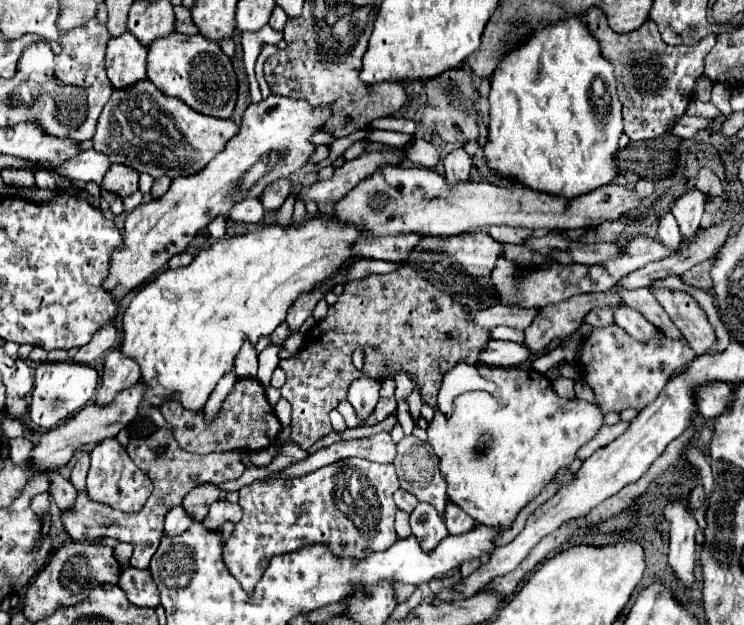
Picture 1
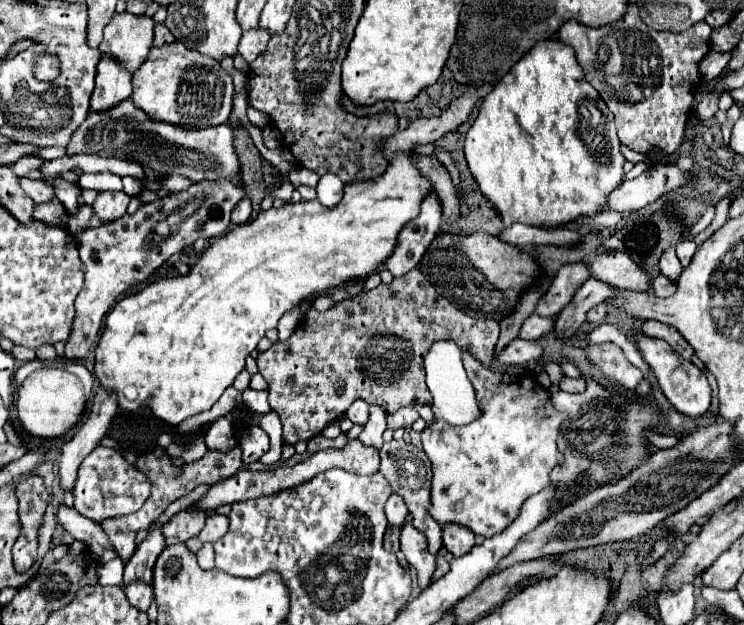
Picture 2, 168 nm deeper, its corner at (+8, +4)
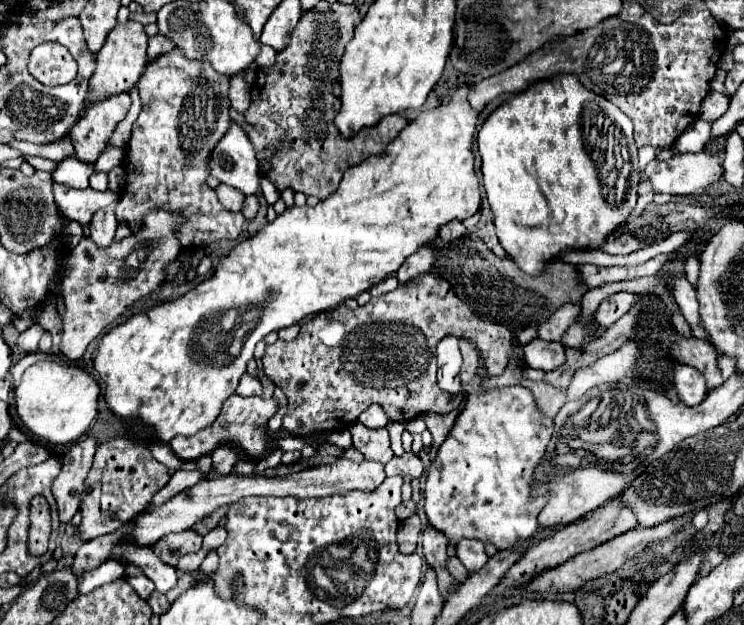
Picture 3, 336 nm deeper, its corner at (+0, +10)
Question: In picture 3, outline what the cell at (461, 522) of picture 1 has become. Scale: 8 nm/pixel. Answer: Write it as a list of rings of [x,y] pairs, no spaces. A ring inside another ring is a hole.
[[[461,540],[457,544],[457,558],[471,574],[479,572],[489,560],[489,556],[485,554],[485,546],[479,544],[479,540]]]

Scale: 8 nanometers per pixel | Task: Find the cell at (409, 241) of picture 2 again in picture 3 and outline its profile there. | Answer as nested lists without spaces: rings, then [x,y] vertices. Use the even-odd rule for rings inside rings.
[[[421,248],[419,252],[415,252],[415,256],[409,256],[397,272],[399,284],[407,284],[409,280],[415,280],[417,276],[427,274],[431,270],[431,260],[433,258],[435,256],[433,256],[431,248]]]

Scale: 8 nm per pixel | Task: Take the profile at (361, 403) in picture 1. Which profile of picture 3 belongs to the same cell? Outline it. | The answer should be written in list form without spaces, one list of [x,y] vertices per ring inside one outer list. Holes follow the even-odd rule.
[[[371,404],[371,408],[367,408],[367,410],[359,416],[359,422],[361,422],[363,426],[367,426],[367,428],[377,430],[377,428],[385,428],[389,420],[387,420],[385,412],[383,412],[377,404]]]

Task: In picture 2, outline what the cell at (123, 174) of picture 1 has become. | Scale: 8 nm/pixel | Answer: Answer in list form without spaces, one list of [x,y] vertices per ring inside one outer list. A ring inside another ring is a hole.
[[[113,190],[101,192],[93,204],[95,216],[99,216],[103,222],[111,222],[127,212],[129,200],[131,198],[125,192],[113,192]]]

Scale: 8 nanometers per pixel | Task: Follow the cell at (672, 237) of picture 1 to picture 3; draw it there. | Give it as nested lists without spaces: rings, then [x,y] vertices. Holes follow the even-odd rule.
[[[679,272],[675,274],[673,278],[673,296],[681,308],[681,314],[685,316],[687,324],[691,326],[691,332],[695,338],[699,340],[705,340],[711,344],[711,338],[707,336],[705,328],[701,326],[701,316],[699,316],[699,302],[697,302],[697,296],[695,296],[695,290],[691,288],[691,284],[687,282],[685,278],[685,272]]]

